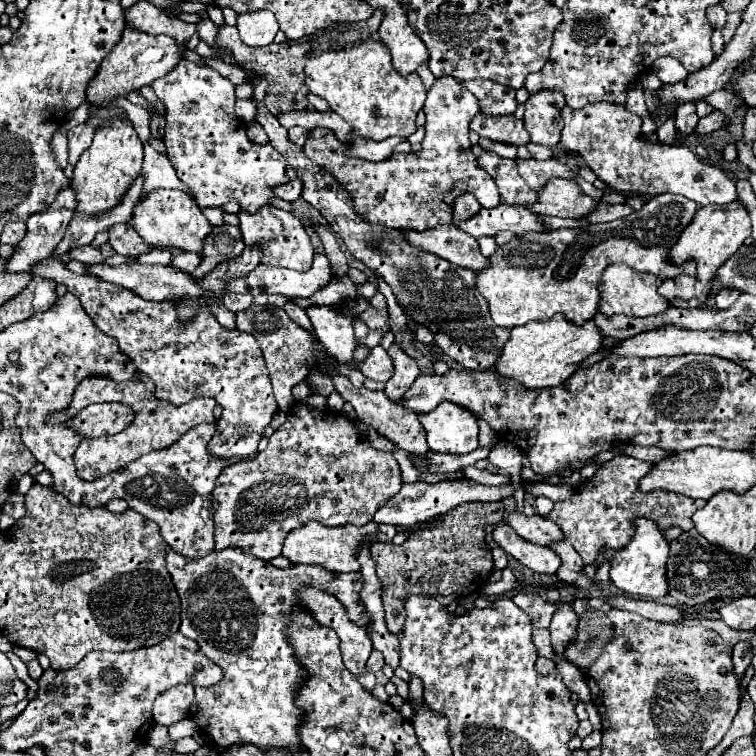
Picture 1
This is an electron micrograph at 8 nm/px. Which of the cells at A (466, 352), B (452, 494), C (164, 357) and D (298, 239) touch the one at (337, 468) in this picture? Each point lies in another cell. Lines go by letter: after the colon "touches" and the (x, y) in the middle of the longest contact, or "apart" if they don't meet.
A: apart
B: touches (385, 500)
C: touches (249, 457)
D: apart

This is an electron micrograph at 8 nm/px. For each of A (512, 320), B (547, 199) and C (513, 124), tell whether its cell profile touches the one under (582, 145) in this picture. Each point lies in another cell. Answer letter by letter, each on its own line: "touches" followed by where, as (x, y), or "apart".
A: touches (678, 194)
B: apart
C: apart

